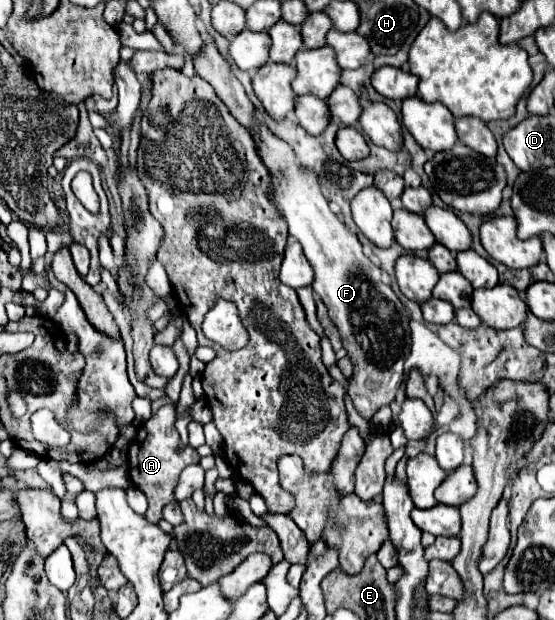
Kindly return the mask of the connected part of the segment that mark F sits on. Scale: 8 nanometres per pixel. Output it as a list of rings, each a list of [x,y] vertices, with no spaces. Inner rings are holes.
[[[258,124],[256,130],[252,132],[252,136],[254,136],[254,142],[256,142],[256,148],[258,148],[262,162],[266,164],[268,172],[272,172],[272,182],[274,182],[272,184],[272,198],[274,198],[280,214],[288,222],[290,234],[302,244],[304,254],[314,268],[312,288],[326,302],[328,316],[336,324],[340,338],[342,338],[342,344],[344,344],[348,358],[352,362],[354,370],[352,370],[348,384],[346,384],[346,394],[352,400],[358,414],[364,420],[370,420],[378,408],[394,402],[394,396],[396,396],[400,382],[404,378],[404,360],[410,354],[410,326],[408,326],[408,318],[404,316],[404,306],[398,300],[398,296],[394,294],[394,290],[390,286],[382,284],[380,268],[364,256],[362,244],[358,242],[358,238],[344,228],[344,222],[338,220],[336,214],[332,214],[332,210],[328,208],[328,200],[322,196],[322,192],[318,188],[316,174],[312,170],[300,172],[294,164],[292,148],[286,142],[282,142],[280,138],[276,138],[266,128],[266,124]]]

